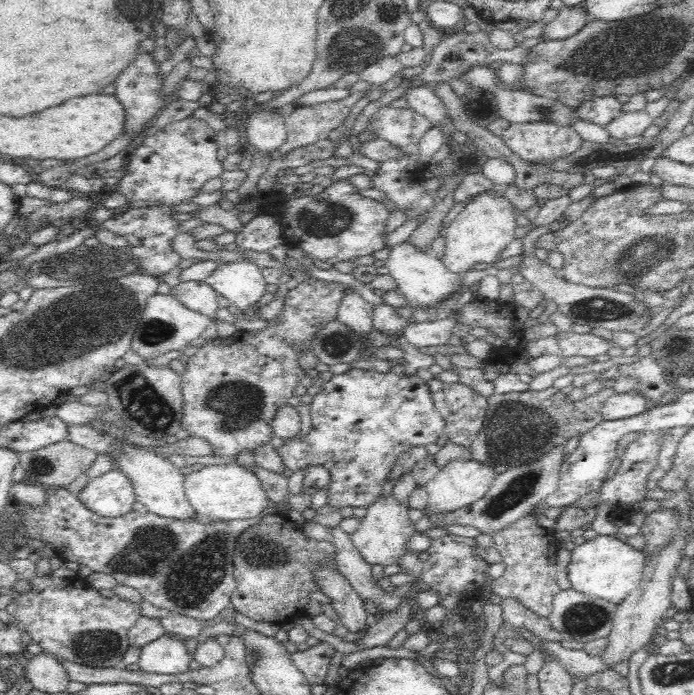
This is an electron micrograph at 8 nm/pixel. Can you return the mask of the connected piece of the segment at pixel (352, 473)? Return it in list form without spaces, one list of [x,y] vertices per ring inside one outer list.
[[[353,368],[344,374],[334,375],[313,398],[309,408],[314,429],[305,440],[297,437],[286,440],[286,444],[278,449],[278,455],[286,463],[288,472],[292,473],[309,465],[324,466],[332,479],[329,504],[338,509],[367,509],[371,503],[378,501],[399,455],[413,447],[436,443],[445,428],[445,421],[434,407],[426,381],[416,375],[408,377],[392,371],[384,374]]]

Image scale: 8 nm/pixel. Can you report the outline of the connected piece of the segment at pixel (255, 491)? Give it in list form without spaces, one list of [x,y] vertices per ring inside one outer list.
[[[236,463],[206,466],[199,472],[192,472],[185,477],[184,487],[188,503],[197,512],[197,519],[206,524],[253,519],[270,504],[258,477]]]

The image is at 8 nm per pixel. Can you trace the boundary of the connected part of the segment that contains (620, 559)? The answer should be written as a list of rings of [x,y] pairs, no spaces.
[[[598,535],[591,541],[577,541],[577,547],[571,551],[568,580],[572,589],[618,606],[640,586],[645,567],[645,555],[613,535]]]

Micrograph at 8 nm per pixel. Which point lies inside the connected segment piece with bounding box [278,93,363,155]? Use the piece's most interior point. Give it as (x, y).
(304, 126)

